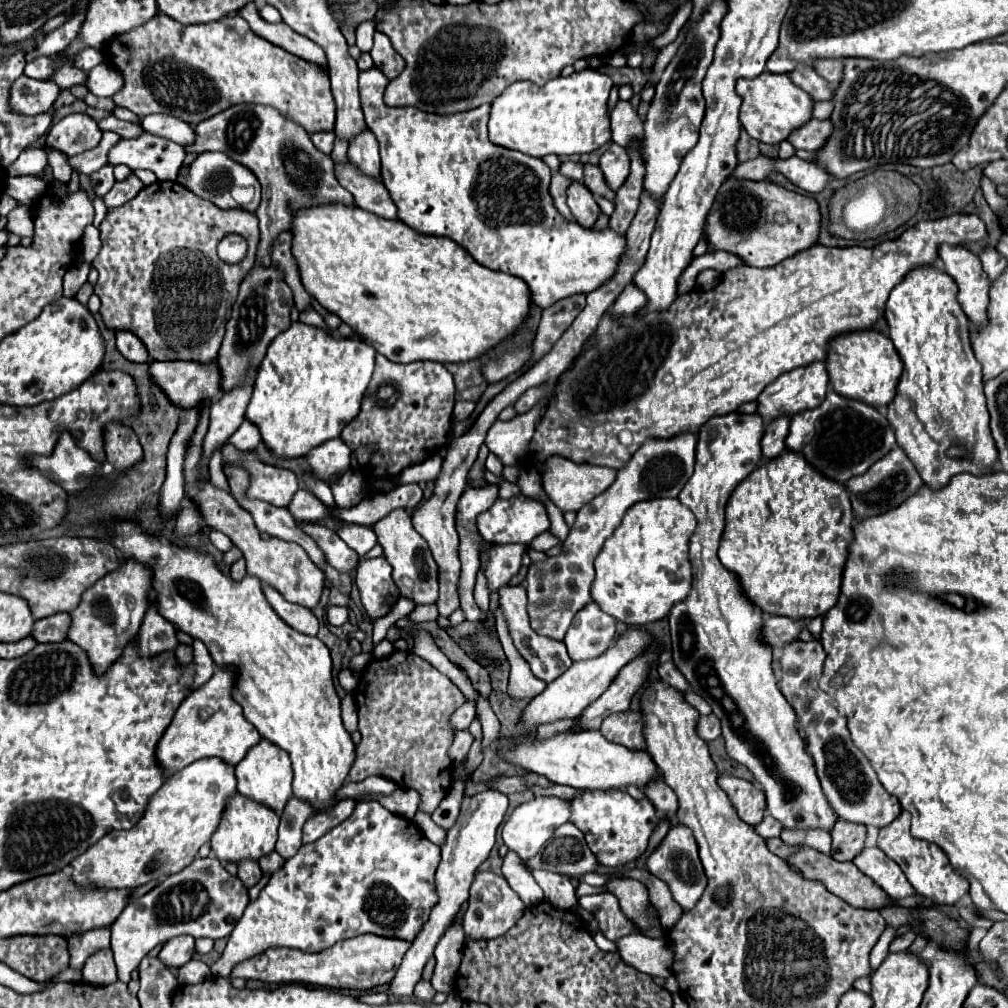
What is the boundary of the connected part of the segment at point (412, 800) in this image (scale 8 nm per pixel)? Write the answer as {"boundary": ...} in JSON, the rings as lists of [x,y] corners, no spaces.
{"boundary":[[[397,788],[391,796],[387,796],[387,798],[381,796],[381,798],[377,798],[377,800],[379,800],[389,812],[399,814],[399,816],[411,820],[411,818],[415,816],[415,812],[417,812],[419,794],[415,794],[415,792],[409,790],[409,788]]]}

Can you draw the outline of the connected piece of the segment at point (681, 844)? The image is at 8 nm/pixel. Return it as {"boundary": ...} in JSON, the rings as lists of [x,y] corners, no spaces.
{"boundary":[[[683,824],[671,828],[667,832],[667,836],[659,844],[659,848],[647,858],[647,870],[669,886],[673,900],[683,910],[691,910],[693,904],[697,904],[701,900],[701,894],[705,892],[705,886],[707,886],[707,876],[705,876],[705,870],[703,870],[701,860],[699,860],[697,842],[693,838],[693,832]]]}

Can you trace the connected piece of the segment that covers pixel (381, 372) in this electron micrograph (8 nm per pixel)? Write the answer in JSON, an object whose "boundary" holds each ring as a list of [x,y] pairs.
{"boundary":[[[377,354],[375,372],[363,396],[361,412],[343,428],[341,440],[351,450],[363,446],[373,448],[369,464],[363,466],[363,474],[373,474],[375,470],[379,480],[389,476],[397,478],[405,468],[419,464],[449,446],[455,392],[451,372],[439,362],[397,364]]]}

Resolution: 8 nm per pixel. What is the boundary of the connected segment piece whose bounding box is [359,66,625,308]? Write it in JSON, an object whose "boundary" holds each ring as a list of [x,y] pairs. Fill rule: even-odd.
{"boundary":[[[367,68],[359,72],[359,94],[361,94],[361,108],[365,114],[365,122],[369,126],[369,130],[375,134],[377,142],[379,142],[379,154],[381,154],[381,180],[385,184],[385,188],[389,190],[393,202],[397,204],[397,212],[399,212],[399,220],[405,222],[407,226],[411,226],[413,230],[421,232],[421,234],[431,234],[431,236],[447,236],[451,240],[455,240],[459,246],[463,246],[479,264],[491,268],[491,270],[501,270],[513,276],[523,278],[529,284],[531,290],[531,300],[533,304],[537,304],[539,308],[547,308],[551,304],[555,304],[561,298],[573,296],[573,294],[589,294],[591,290],[599,288],[605,280],[609,280],[617,268],[617,260],[625,250],[625,238],[615,234],[613,230],[589,230],[579,226],[577,222],[567,222],[565,228],[565,218],[555,210],[551,196],[549,196],[549,180],[551,180],[551,170],[549,166],[541,160],[541,158],[533,158],[527,154],[521,154],[517,150],[509,150],[509,148],[501,148],[501,146],[493,146],[493,142],[489,142],[487,136],[487,120],[489,120],[489,110],[491,104],[483,104],[479,108],[467,110],[467,112],[457,112],[457,114],[429,114],[429,112],[421,112],[417,108],[391,108],[383,102],[383,90],[387,86],[389,78],[377,68]]]}

